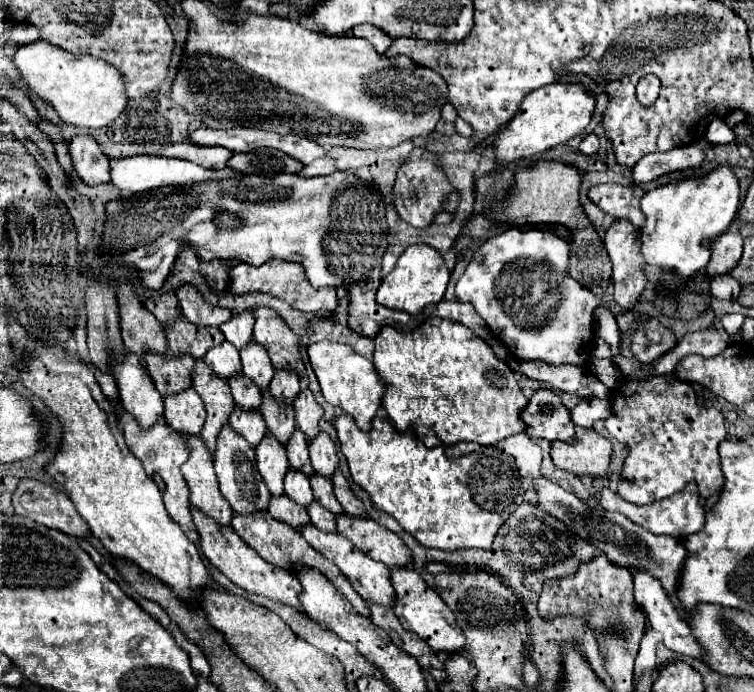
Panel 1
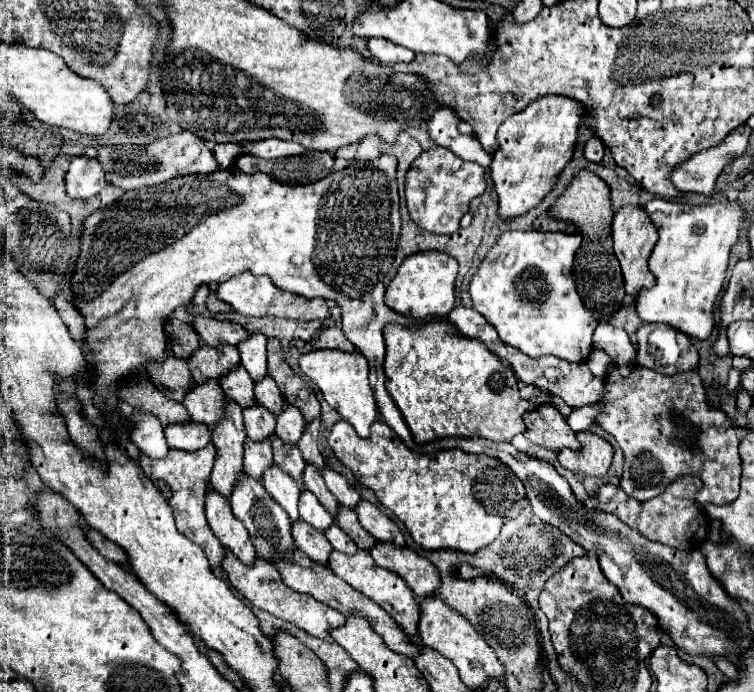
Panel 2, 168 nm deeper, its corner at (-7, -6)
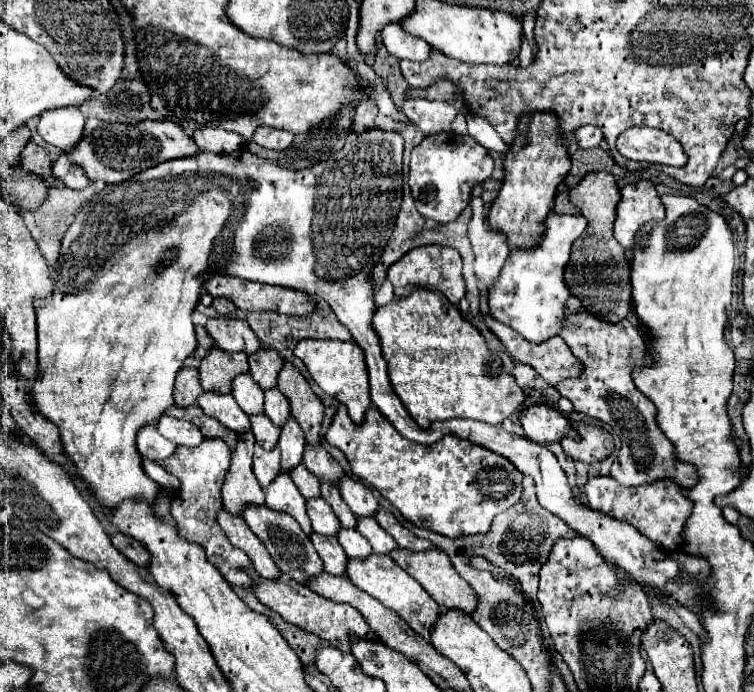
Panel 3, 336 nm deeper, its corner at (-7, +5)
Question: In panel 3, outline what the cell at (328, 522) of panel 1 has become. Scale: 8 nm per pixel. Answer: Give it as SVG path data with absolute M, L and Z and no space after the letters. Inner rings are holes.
M340 528L336 538L350 558L366 558L372 552L368 540L360 536L360 532L354 528Z

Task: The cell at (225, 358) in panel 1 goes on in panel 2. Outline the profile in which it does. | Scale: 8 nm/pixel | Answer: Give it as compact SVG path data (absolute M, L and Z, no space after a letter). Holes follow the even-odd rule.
M238 367L236 371L232 371L232 375L224 375L224 379L220 379L220 385L222 385L224 393L232 401L236 401L242 409L256 405L256 401L254 401L254 381L248 375L248 371L244 371L244 367Z

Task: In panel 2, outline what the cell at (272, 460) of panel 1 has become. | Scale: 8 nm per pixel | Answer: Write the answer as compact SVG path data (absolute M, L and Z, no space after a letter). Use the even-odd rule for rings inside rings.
M276 465L268 469L268 475L264 475L262 479L264 489L268 491L268 495L280 503L280 507L290 515L292 521L298 521L298 497L300 497L300 489L298 485L288 479L288 475L284 471L280 471Z

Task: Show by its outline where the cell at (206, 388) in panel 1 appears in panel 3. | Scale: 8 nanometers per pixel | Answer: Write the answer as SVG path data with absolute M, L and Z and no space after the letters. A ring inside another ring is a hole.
M240 432L236 450L232 452L232 464L228 476L224 476L222 502L232 514L240 514L246 504L264 504L264 490L260 488L252 472L252 452L254 452L254 434Z

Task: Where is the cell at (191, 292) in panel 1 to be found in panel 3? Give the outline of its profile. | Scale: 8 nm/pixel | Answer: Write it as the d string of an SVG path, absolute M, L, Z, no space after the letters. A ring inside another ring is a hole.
M218 316L218 318L208 320L206 330L214 338L218 348L228 350L228 352L254 354L260 348L260 342L258 342L256 334L248 328L246 320Z

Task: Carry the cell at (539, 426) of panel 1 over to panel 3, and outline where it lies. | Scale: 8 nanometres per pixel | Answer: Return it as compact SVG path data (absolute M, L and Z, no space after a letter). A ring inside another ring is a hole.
M534 404L530 408L524 408L520 412L520 424L526 436L538 444L558 442L566 436L576 438L576 430L572 430L568 418L546 404Z

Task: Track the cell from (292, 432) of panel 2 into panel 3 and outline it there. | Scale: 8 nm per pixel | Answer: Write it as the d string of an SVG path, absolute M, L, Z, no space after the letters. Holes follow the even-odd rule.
M290 416L288 424L284 424L278 446L282 450L282 472L290 472L302 462L302 450L306 446L306 440L302 428L296 424L296 418Z

